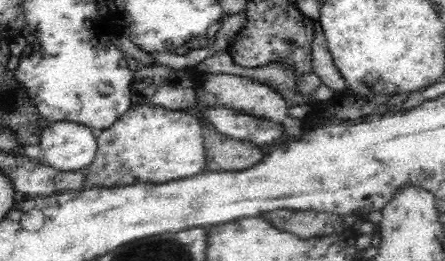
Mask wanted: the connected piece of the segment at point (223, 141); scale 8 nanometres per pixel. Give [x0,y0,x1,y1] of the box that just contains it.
[200,117,266,171]

